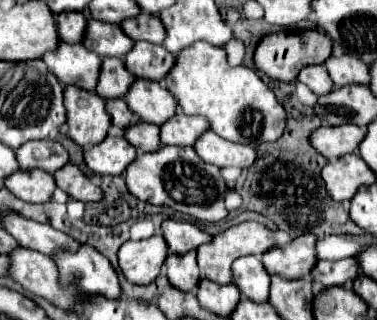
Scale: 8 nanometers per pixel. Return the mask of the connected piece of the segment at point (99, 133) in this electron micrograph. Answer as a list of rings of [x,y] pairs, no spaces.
[[[74,85],[64,87],[66,107],[66,137],[80,147],[100,143],[110,127],[110,117],[104,109],[104,99]]]

